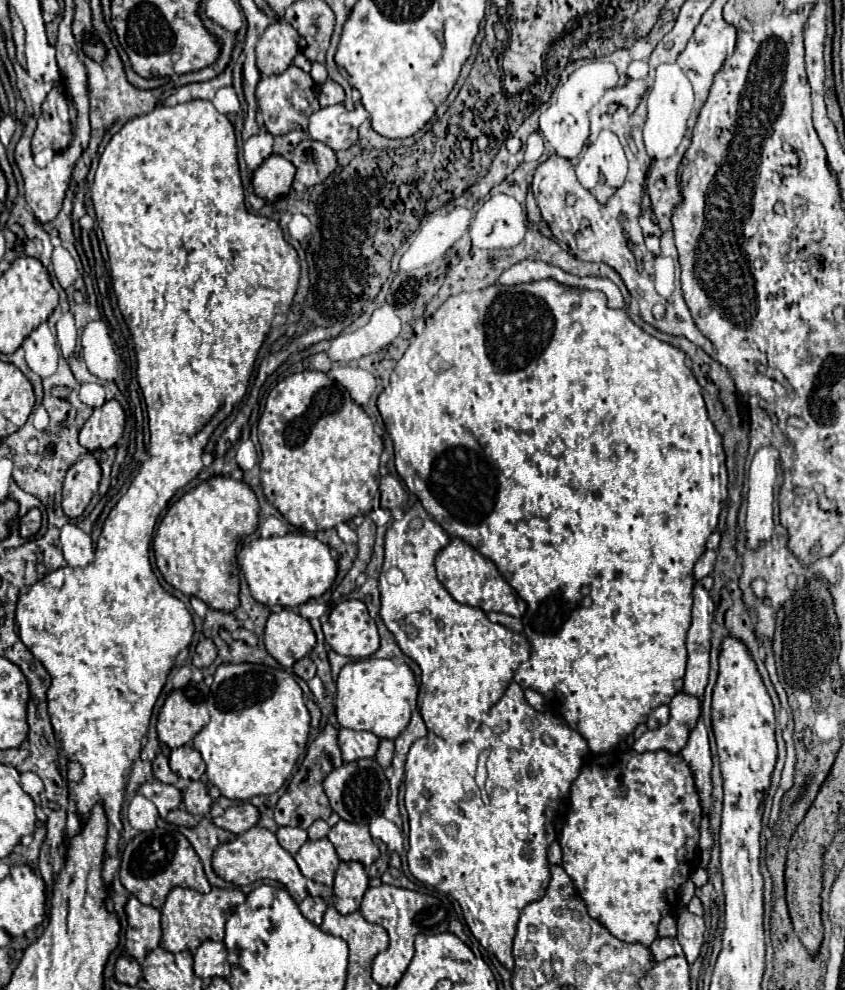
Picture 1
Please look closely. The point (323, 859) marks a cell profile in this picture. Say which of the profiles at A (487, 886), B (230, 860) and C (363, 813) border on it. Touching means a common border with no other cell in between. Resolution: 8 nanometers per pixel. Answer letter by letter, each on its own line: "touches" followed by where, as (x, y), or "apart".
A: apart
B: touches (299, 867)
C: apart

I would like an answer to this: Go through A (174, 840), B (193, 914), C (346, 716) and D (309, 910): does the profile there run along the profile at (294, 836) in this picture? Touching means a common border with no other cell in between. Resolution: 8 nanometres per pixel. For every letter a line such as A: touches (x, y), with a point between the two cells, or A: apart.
A: apart
B: apart
C: apart
D: apart

